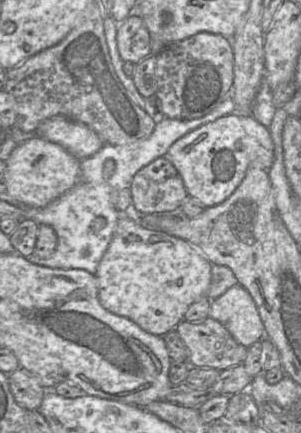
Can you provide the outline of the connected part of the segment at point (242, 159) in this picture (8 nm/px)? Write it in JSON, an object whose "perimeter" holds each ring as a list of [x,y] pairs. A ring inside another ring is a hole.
{"perimeter":[[[233,112],[232,114],[220,117],[220,118],[216,119],[215,121],[203,124],[203,125],[197,127],[196,129],[188,132],[187,134],[185,134],[184,136],[182,136],[181,138],[176,140],[170,146],[170,148],[168,149],[168,151],[164,157],[166,157],[178,171],[178,173],[184,183],[184,186],[187,190],[188,195],[192,196],[194,198],[197,198],[204,206],[211,207],[213,205],[221,203],[222,201],[224,201],[226,198],[228,198],[232,194],[232,192],[237,188],[237,186],[243,180],[243,178],[246,174],[247,168],[251,162],[260,161],[260,163],[266,169],[269,169],[272,166],[273,161],[274,161],[274,143],[272,141],[268,127],[259,123],[251,114],[240,114],[237,112]]]}

